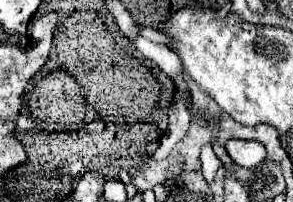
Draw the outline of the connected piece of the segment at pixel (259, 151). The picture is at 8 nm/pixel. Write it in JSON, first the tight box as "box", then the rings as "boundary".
{"box":[225,141,267,169],"boundary":[[[227,141],[225,149],[227,149],[231,161],[245,169],[259,165],[267,155],[265,147],[259,141]]]}

